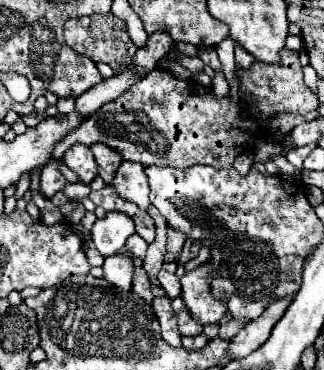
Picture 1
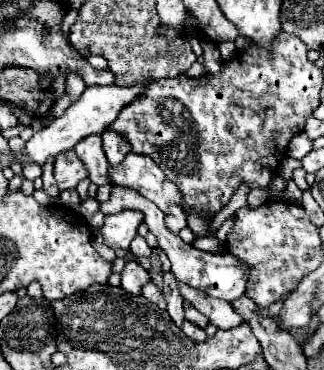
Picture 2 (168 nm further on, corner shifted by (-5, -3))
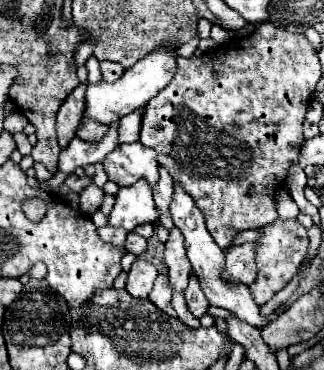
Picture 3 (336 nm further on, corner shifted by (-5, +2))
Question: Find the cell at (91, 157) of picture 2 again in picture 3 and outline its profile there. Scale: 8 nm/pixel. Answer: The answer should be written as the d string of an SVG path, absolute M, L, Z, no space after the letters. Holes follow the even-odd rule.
M84 119L84 121L80 123L76 135L78 135L80 139L84 139L84 141L100 141L106 131L108 131L106 125L100 125L100 123L94 121L94 119L88 119L88 121Z

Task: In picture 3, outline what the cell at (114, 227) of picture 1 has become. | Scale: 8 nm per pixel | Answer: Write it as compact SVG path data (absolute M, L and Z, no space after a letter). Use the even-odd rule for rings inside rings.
M140 179L136 185L120 187L116 195L116 205L110 213L112 227L124 227L132 231L136 225L156 223L158 221L158 207L152 197L152 187L148 181Z

